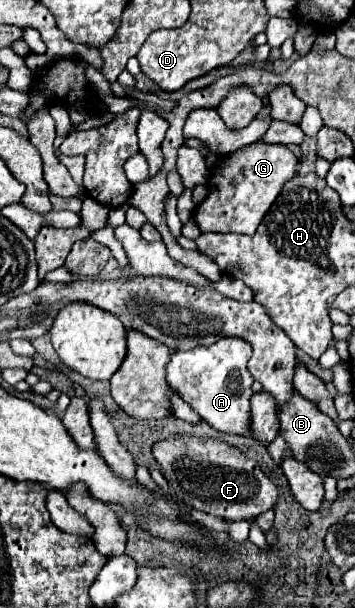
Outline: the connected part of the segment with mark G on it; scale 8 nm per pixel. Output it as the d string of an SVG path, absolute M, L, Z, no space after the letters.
M259 138L253 144L221 156L217 166L209 170L209 194L199 206L195 206L193 220L201 232L255 234L265 212L279 196L285 182L297 174L299 160L285 144L267 144L263 138Z

